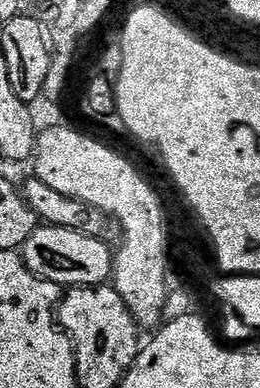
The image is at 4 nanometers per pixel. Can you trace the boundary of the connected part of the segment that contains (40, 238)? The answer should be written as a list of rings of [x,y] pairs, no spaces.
[[[40,225],[29,236],[29,240],[21,248],[23,263],[31,269],[34,274],[57,284],[60,288],[70,288],[72,286],[102,286],[110,283],[113,278],[115,260],[112,247],[107,247],[108,243],[102,238],[85,236],[76,230],[61,228],[60,226]]]

